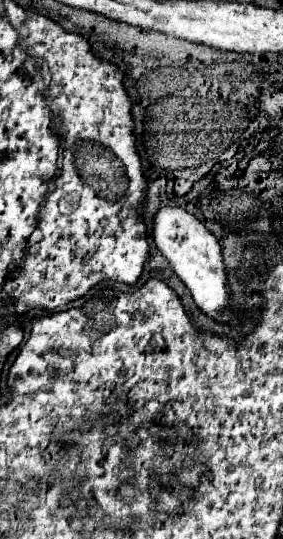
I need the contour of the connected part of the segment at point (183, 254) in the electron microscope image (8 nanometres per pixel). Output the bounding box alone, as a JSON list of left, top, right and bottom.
[152,206,236,324]

